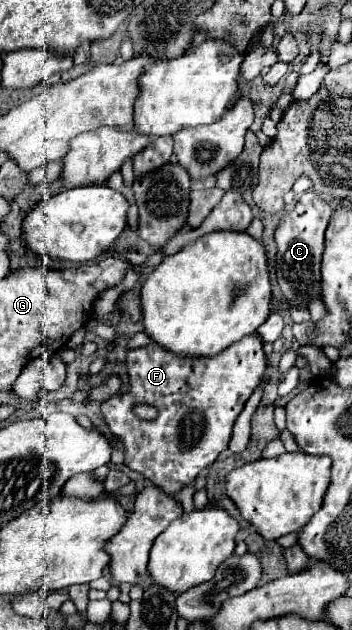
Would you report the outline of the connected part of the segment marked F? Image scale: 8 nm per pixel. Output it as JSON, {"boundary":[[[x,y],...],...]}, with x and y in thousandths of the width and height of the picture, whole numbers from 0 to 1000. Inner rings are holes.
{"boundary":[[[730,530],[696,533],[690,540],[656,546],[651,552],[599,568],[514,568],[429,543],[412,552],[372,556],[361,562],[355,587],[366,603],[338,625],[315,629],[287,641],[287,654],[321,692],[332,692],[355,708],[355,737],[372,746],[401,749],[429,768],[457,775],[469,784],[503,784],[514,775],[526,775],[560,759],[565,746],[605,737],[616,724],[645,711],[662,673],[679,654],[690,651],[702,632],[741,610],[753,584],[759,568],[747,559],[747,543]],[[395,638],[440,644],[452,654],[446,667],[395,667],[378,657],[378,644]]]}

